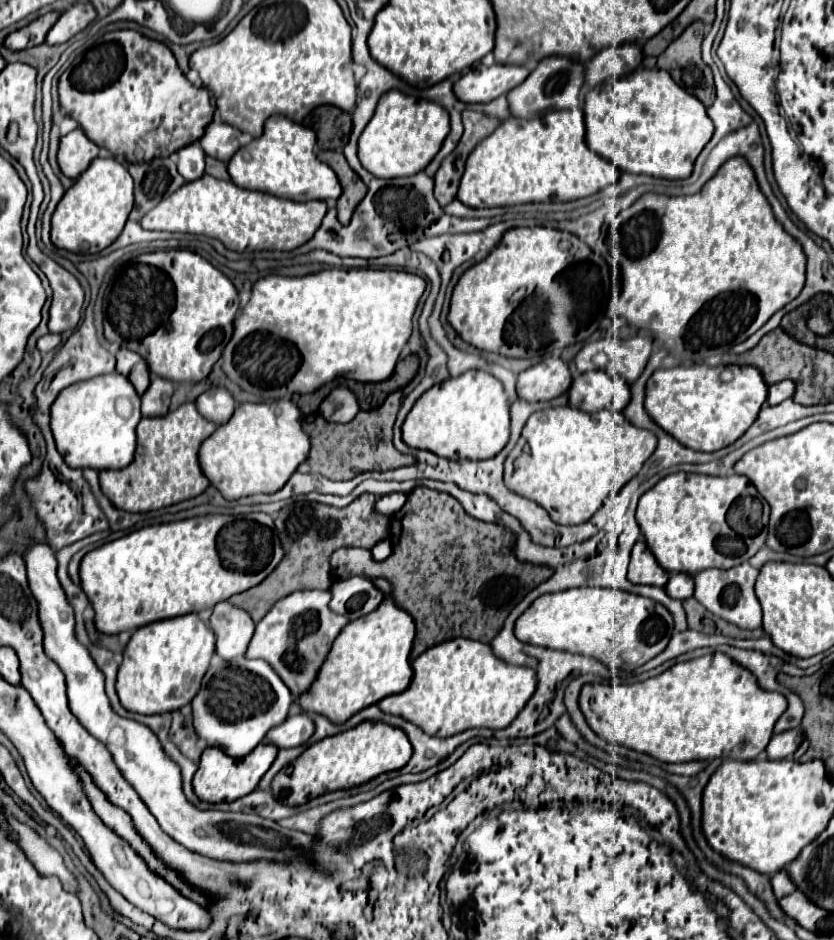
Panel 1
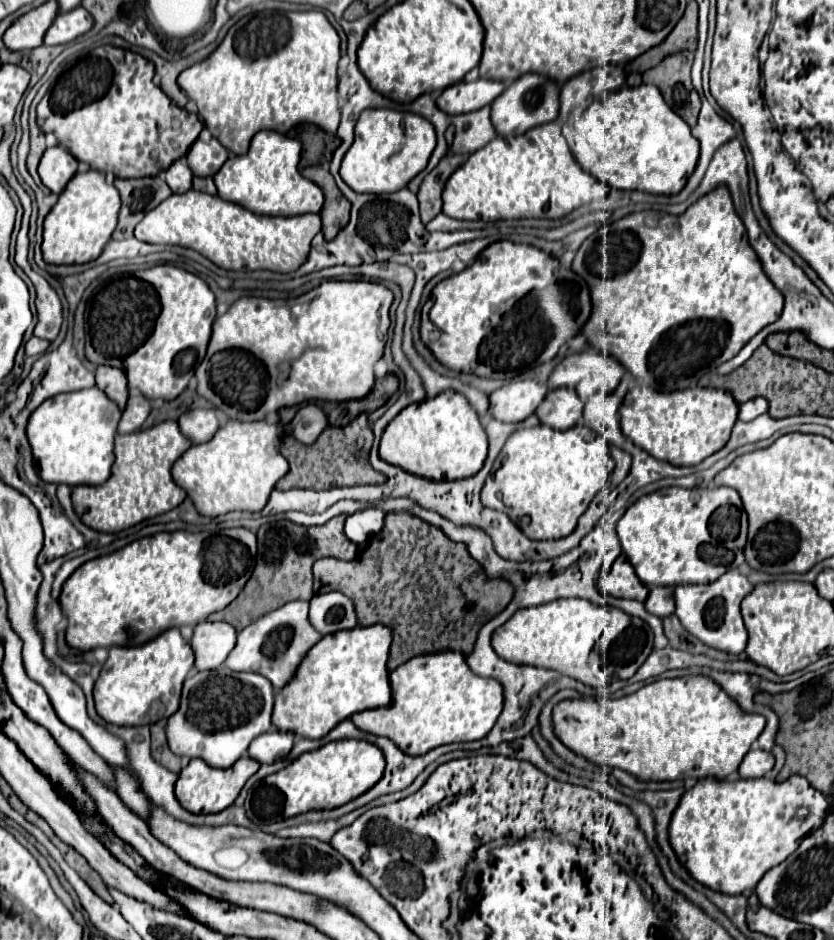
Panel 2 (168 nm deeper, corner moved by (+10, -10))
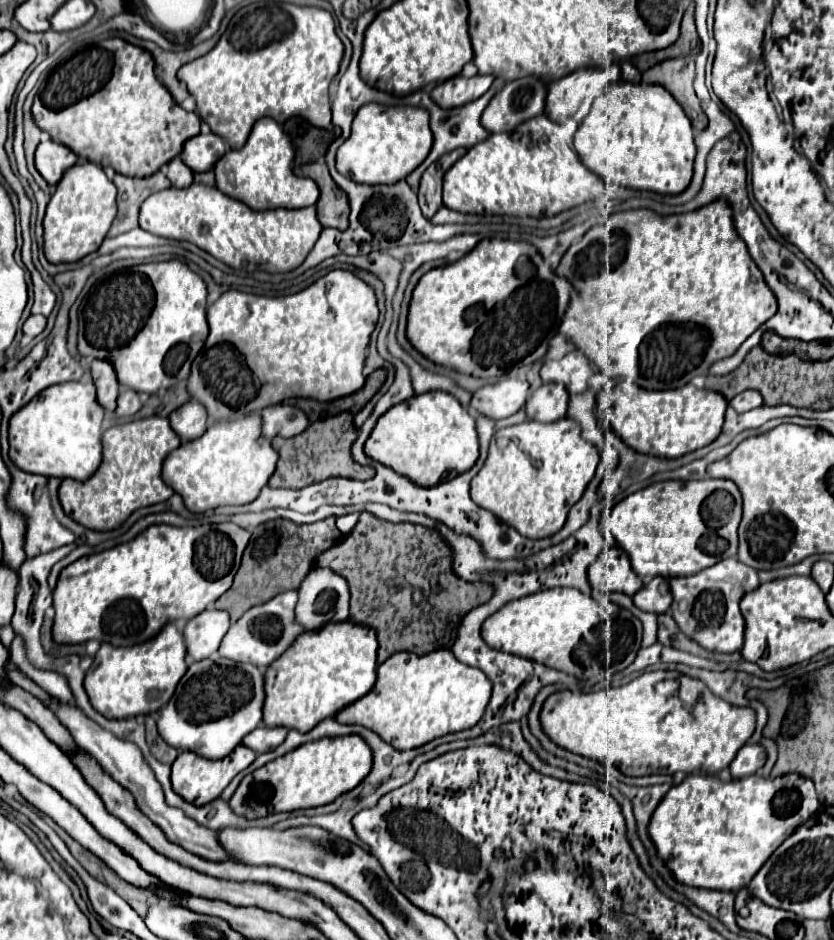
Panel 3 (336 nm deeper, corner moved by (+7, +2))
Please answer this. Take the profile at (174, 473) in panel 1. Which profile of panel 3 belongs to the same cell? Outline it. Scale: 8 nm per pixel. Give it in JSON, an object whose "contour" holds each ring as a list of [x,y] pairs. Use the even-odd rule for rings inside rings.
{"contour":[[[151,416],[113,426],[103,432],[103,462],[99,470],[85,482],[63,480],[59,500],[75,522],[91,530],[115,530],[137,508],[165,502],[173,496],[173,488],[161,478],[163,460],[167,454],[181,446],[179,436],[173,432],[167,418]]]}

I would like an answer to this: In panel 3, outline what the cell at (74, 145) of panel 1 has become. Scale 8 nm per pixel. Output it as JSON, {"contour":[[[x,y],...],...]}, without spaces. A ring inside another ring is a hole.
{"contour":[[[47,140],[37,146],[35,152],[35,166],[39,174],[49,182],[49,186],[55,186],[67,168],[71,168],[77,162],[77,156],[61,142]]]}

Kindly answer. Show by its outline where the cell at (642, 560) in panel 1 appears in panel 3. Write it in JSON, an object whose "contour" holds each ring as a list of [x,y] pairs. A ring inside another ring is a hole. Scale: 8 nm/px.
{"contour":[[[607,546],[589,568],[589,582],[595,590],[605,594],[623,592],[633,596],[641,590],[641,578],[633,572],[629,556],[619,546]]]}

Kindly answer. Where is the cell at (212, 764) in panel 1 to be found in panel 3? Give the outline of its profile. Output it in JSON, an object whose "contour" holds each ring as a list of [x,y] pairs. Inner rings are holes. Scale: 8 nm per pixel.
{"contour":[[[239,744],[229,756],[221,758],[221,760],[209,760],[203,758],[195,752],[181,752],[179,758],[173,762],[171,766],[171,782],[173,782],[173,790],[187,802],[195,804],[195,806],[203,806],[209,804],[211,800],[219,798],[221,792],[225,790],[225,786],[247,766],[251,766],[251,762],[255,760],[255,754],[245,748],[243,744]]]}

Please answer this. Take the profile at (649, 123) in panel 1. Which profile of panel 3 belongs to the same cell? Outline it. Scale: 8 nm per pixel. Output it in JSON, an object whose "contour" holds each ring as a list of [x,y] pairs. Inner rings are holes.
{"contour":[[[609,84],[575,132],[575,150],[591,172],[625,188],[679,194],[693,176],[691,122],[677,100],[659,84]]]}

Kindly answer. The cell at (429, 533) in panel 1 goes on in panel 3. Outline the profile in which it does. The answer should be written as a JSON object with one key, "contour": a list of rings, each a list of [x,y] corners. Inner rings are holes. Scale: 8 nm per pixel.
{"contour":[[[363,512],[359,524],[351,534],[345,536],[345,540],[339,546],[329,548],[315,560],[321,568],[331,568],[339,576],[343,576],[349,582],[351,590],[351,622],[371,626],[377,632],[379,640],[379,656],[377,662],[385,662],[391,654],[407,650],[415,652],[419,656],[433,652],[435,648],[449,648],[451,634],[453,644],[459,636],[461,620],[469,610],[475,606],[481,606],[491,600],[495,588],[485,582],[467,582],[461,580],[453,572],[453,548],[443,540],[439,532],[433,532],[431,528],[409,524],[409,522],[385,522],[373,516],[371,512]]]}

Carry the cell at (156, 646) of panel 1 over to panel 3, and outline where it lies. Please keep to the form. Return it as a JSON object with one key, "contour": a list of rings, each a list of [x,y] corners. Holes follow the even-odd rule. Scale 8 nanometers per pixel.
{"contour":[[[169,622],[155,638],[137,644],[137,646],[111,646],[111,644],[101,644],[99,652],[93,658],[91,668],[87,670],[85,676],[85,690],[89,694],[89,700],[93,704],[93,708],[97,708],[97,712],[101,712],[105,718],[129,718],[129,716],[137,716],[137,714],[151,714],[161,710],[173,696],[179,680],[183,678],[183,674],[187,672],[187,646],[183,640],[183,634],[175,628],[175,622]]]}

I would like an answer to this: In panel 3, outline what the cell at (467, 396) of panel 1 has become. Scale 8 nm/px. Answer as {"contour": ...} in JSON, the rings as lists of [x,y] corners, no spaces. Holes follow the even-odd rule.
{"contour":[[[433,390],[395,404],[373,428],[365,454],[411,478],[419,486],[435,486],[447,474],[463,474],[479,458],[475,418],[449,392]]]}

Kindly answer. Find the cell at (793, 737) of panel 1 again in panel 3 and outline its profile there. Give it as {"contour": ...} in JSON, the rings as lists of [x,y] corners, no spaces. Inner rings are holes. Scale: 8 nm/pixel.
{"contour":[[[745,744],[737,752],[737,756],[731,762],[729,770],[731,770],[733,778],[745,778],[749,774],[759,772],[765,762],[767,762],[767,752],[761,744]]]}

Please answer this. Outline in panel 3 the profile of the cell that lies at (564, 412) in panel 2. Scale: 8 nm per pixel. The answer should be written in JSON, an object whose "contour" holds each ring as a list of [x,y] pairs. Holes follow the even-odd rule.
{"contour":[[[551,382],[533,390],[531,398],[525,404],[527,418],[539,422],[553,422],[567,414],[569,408],[569,392],[563,384]]]}

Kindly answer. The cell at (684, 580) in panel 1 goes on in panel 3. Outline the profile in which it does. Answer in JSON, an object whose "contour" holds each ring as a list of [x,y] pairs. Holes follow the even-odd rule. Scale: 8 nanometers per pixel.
{"contour":[[[661,576],[649,580],[635,596],[633,602],[637,608],[645,610],[645,612],[655,612],[655,614],[663,614],[669,610],[671,606],[671,592],[669,592],[669,582]]]}

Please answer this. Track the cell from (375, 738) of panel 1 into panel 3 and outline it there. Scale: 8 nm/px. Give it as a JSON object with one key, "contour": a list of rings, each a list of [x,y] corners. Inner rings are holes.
{"contour":[[[351,734],[307,742],[293,752],[255,770],[253,776],[255,780],[269,782],[273,786],[273,812],[293,812],[311,806],[323,806],[327,802],[333,802],[337,796],[353,790],[369,774],[371,764],[373,752],[369,744],[365,744],[365,740],[361,740],[359,736]]]}

